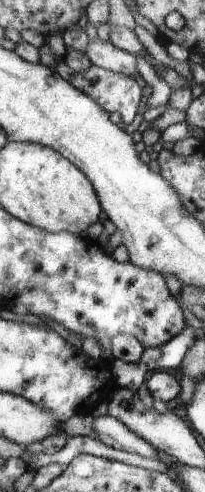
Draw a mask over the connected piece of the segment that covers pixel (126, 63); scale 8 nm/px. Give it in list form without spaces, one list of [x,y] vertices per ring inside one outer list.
[[[101,39],[93,40],[93,42],[89,42],[85,54],[93,65],[105,70],[121,73],[128,77],[140,74],[136,56],[113,46],[110,42],[104,42]]]

